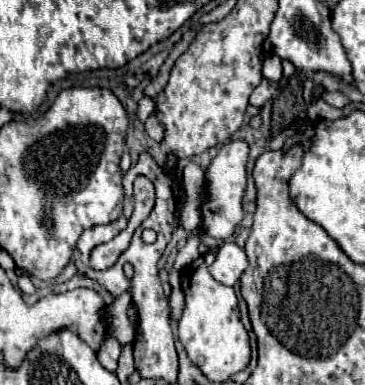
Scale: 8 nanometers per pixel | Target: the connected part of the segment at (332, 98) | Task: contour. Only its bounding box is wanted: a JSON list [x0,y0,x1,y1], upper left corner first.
[321,90,349,108]

